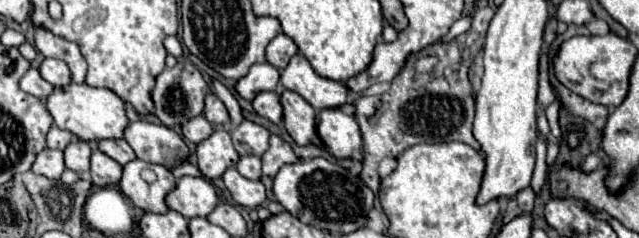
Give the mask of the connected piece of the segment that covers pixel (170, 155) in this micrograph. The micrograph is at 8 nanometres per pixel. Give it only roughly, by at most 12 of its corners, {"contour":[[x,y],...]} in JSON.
{"contour":[[131,122],[125,140],[139,160],[169,170],[189,148],[163,124]]}

